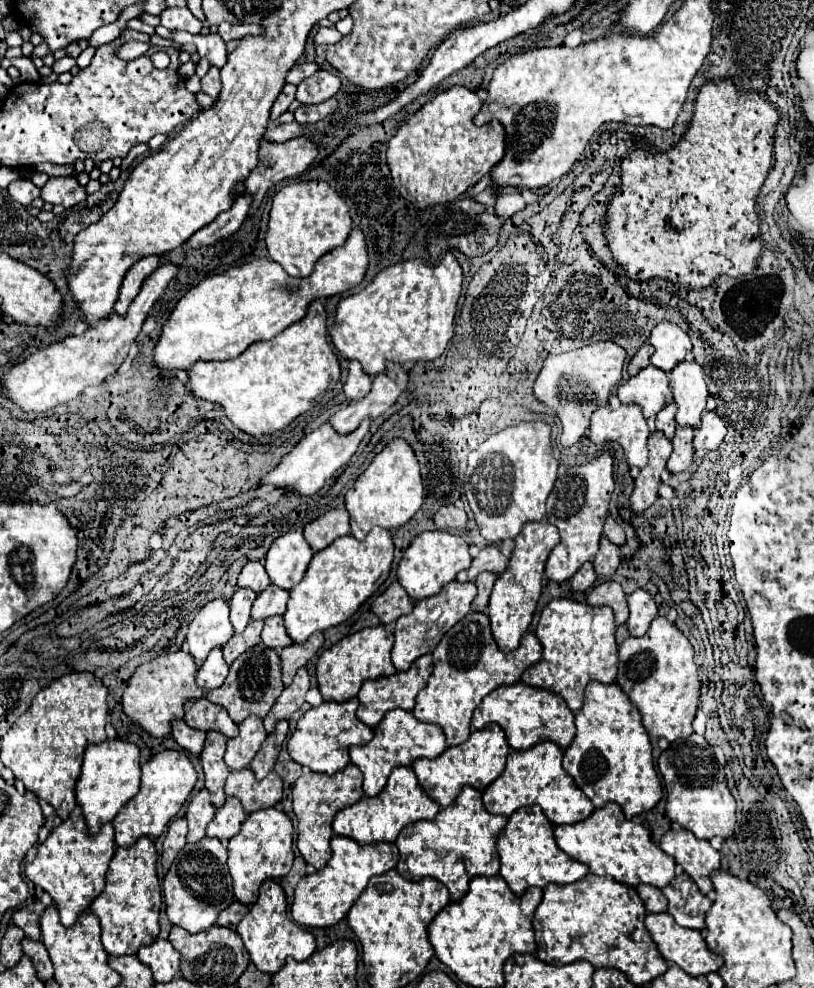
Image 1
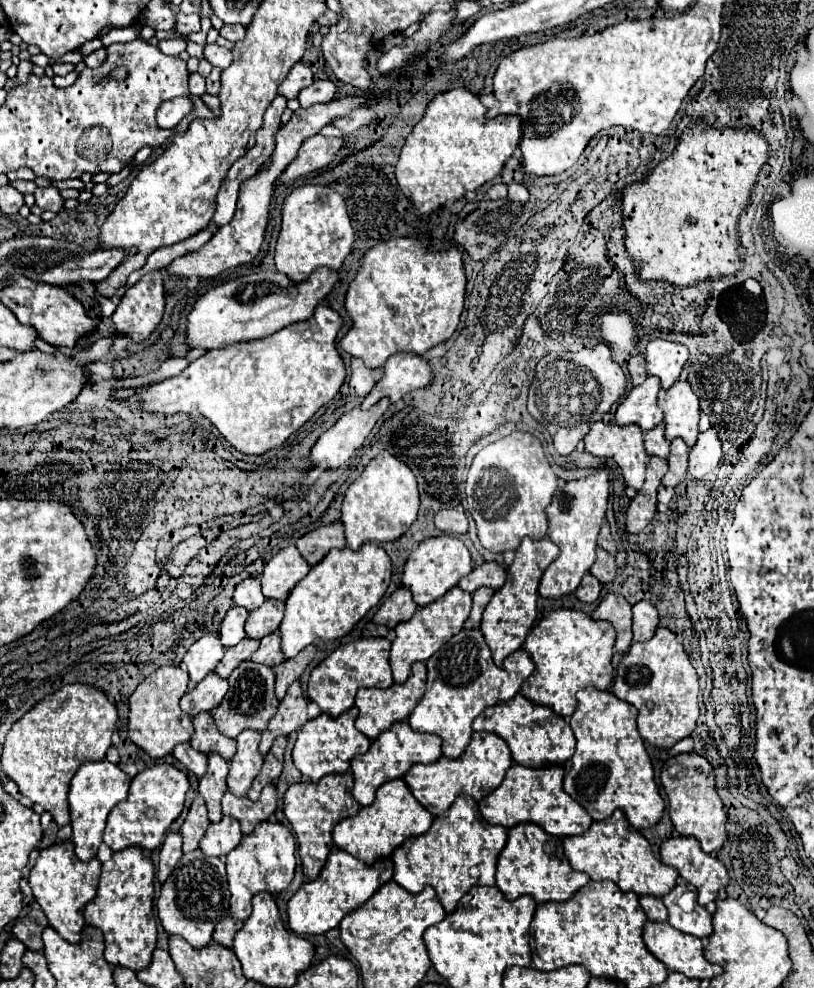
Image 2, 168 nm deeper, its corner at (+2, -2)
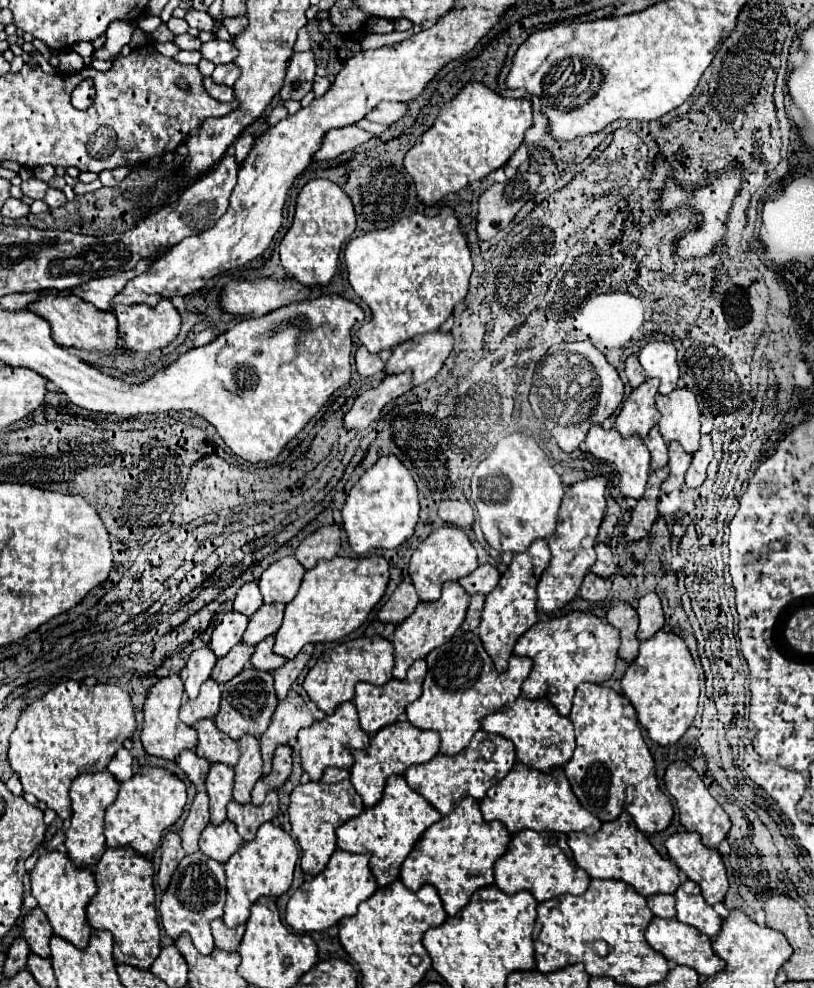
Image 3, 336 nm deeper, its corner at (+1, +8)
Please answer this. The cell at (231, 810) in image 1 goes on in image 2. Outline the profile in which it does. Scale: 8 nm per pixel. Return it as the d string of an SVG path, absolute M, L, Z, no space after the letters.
M224 817L220 823L210 823L200 841L200 851L210 857L224 857L234 847L238 847L240 839L242 839L240 823L232 821L230 817Z

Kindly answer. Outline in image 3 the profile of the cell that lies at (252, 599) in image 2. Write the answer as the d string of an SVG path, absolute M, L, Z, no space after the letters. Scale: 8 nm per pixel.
M247 581L239 591L237 591L237 597L233 601L233 609L243 613L243 615L253 615L259 607L263 605L263 599L261 599L261 591L257 587L255 581Z

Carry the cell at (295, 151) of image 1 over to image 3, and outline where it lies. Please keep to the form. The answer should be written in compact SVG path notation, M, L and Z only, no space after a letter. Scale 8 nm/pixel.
M339 127L339 129L333 129L333 131L327 131L325 133L325 139L321 139L321 147L317 149L317 153L313 155L315 161L321 161L321 159L335 159L337 155L341 155L343 151L349 151L349 149L355 149L357 145L365 143L367 139L371 139L373 133L367 133L359 127Z

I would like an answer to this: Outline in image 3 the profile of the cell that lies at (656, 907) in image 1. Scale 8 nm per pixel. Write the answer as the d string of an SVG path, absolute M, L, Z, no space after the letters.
M651 895L647 897L647 905L655 917L663 917L663 919L675 917L675 897L673 895Z

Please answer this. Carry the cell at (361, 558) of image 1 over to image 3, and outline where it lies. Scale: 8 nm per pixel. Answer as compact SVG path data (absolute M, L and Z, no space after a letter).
M381 555L367 557L333 557L305 571L297 597L285 605L285 619L275 635L273 651L293 659L305 643L337 641L355 631L381 601L389 583L389 565Z

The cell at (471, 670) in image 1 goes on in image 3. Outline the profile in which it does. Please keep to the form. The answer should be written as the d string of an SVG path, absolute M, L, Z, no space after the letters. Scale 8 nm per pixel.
M455 631L449 643L437 647L427 655L427 677L423 683L423 695L407 707L407 719L419 729L433 729L441 735L441 753L457 755L461 753L475 731L481 727L479 721L495 713L499 707L511 703L521 695L521 683L527 679L533 667L529 657L513 657L507 671L499 673L487 655L481 639L473 631Z

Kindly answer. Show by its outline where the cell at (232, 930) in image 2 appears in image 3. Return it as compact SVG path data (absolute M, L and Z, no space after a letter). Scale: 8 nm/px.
M215 919L211 923L213 929L213 937L215 937L215 947L217 949L225 949L225 951L237 951L241 937L245 933L245 925L237 925L237 927L225 927L223 919Z

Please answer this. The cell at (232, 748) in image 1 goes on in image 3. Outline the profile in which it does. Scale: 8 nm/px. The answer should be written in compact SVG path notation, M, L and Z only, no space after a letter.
M243 735L237 743L239 743L241 759L239 759L237 767L233 767L233 771L235 771L233 799L239 803L249 803L251 789L263 771L263 759L259 753L259 739L257 737Z

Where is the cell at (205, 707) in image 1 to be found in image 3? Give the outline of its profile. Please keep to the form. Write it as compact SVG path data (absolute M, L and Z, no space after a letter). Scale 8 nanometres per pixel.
M203 719L201 723L193 725L197 731L197 747L195 753L199 757L209 759L211 763L221 761L227 763L229 767L233 767L239 761L239 749L237 749L237 741L229 739L229 735L217 731L213 719Z

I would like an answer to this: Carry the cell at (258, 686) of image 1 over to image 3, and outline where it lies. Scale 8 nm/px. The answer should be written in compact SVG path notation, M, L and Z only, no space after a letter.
M247 665L241 675L235 675L229 683L221 685L223 699L221 699L221 711L215 717L215 725L219 731L229 735L231 739L239 739L245 733L251 733L255 737L261 737L265 729L269 727L271 715L277 707L277 695L273 689L273 673L267 671L253 671L253 665Z

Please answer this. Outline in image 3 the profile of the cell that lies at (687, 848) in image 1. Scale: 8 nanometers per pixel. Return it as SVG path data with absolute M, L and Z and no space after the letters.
M673 833L665 841L665 849L675 865L701 887L703 899L709 905L723 901L727 893L727 869L721 853L701 843L697 833Z

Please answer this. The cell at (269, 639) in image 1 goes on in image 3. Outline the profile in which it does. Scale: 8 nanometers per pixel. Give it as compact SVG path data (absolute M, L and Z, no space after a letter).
M271 635L269 639L263 639L253 657L251 657L251 665L259 671L275 671L277 667L281 667L285 663L285 659L281 659L281 655L275 655L273 653L273 643L275 643L275 637Z

